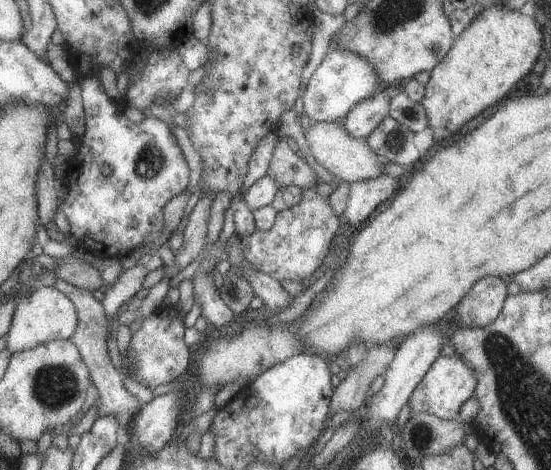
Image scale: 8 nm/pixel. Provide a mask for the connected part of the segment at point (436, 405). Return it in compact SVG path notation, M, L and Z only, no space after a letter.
M453 354L449 357L439 355L421 377L406 404L410 407L410 414L427 413L444 421L455 421L458 417L459 406L472 396L476 380L472 370L467 368L462 358Z

